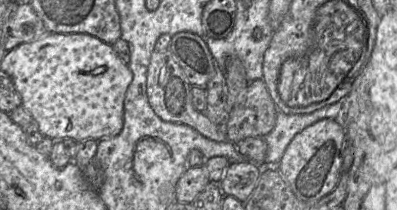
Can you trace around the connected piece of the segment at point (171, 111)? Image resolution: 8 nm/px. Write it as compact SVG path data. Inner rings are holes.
M170 50L154 51L147 74L147 95L155 114L166 122L188 125L204 137L223 142L228 140L224 126L214 124L204 112L198 111L192 102L192 86L188 82L181 66L177 63Z

